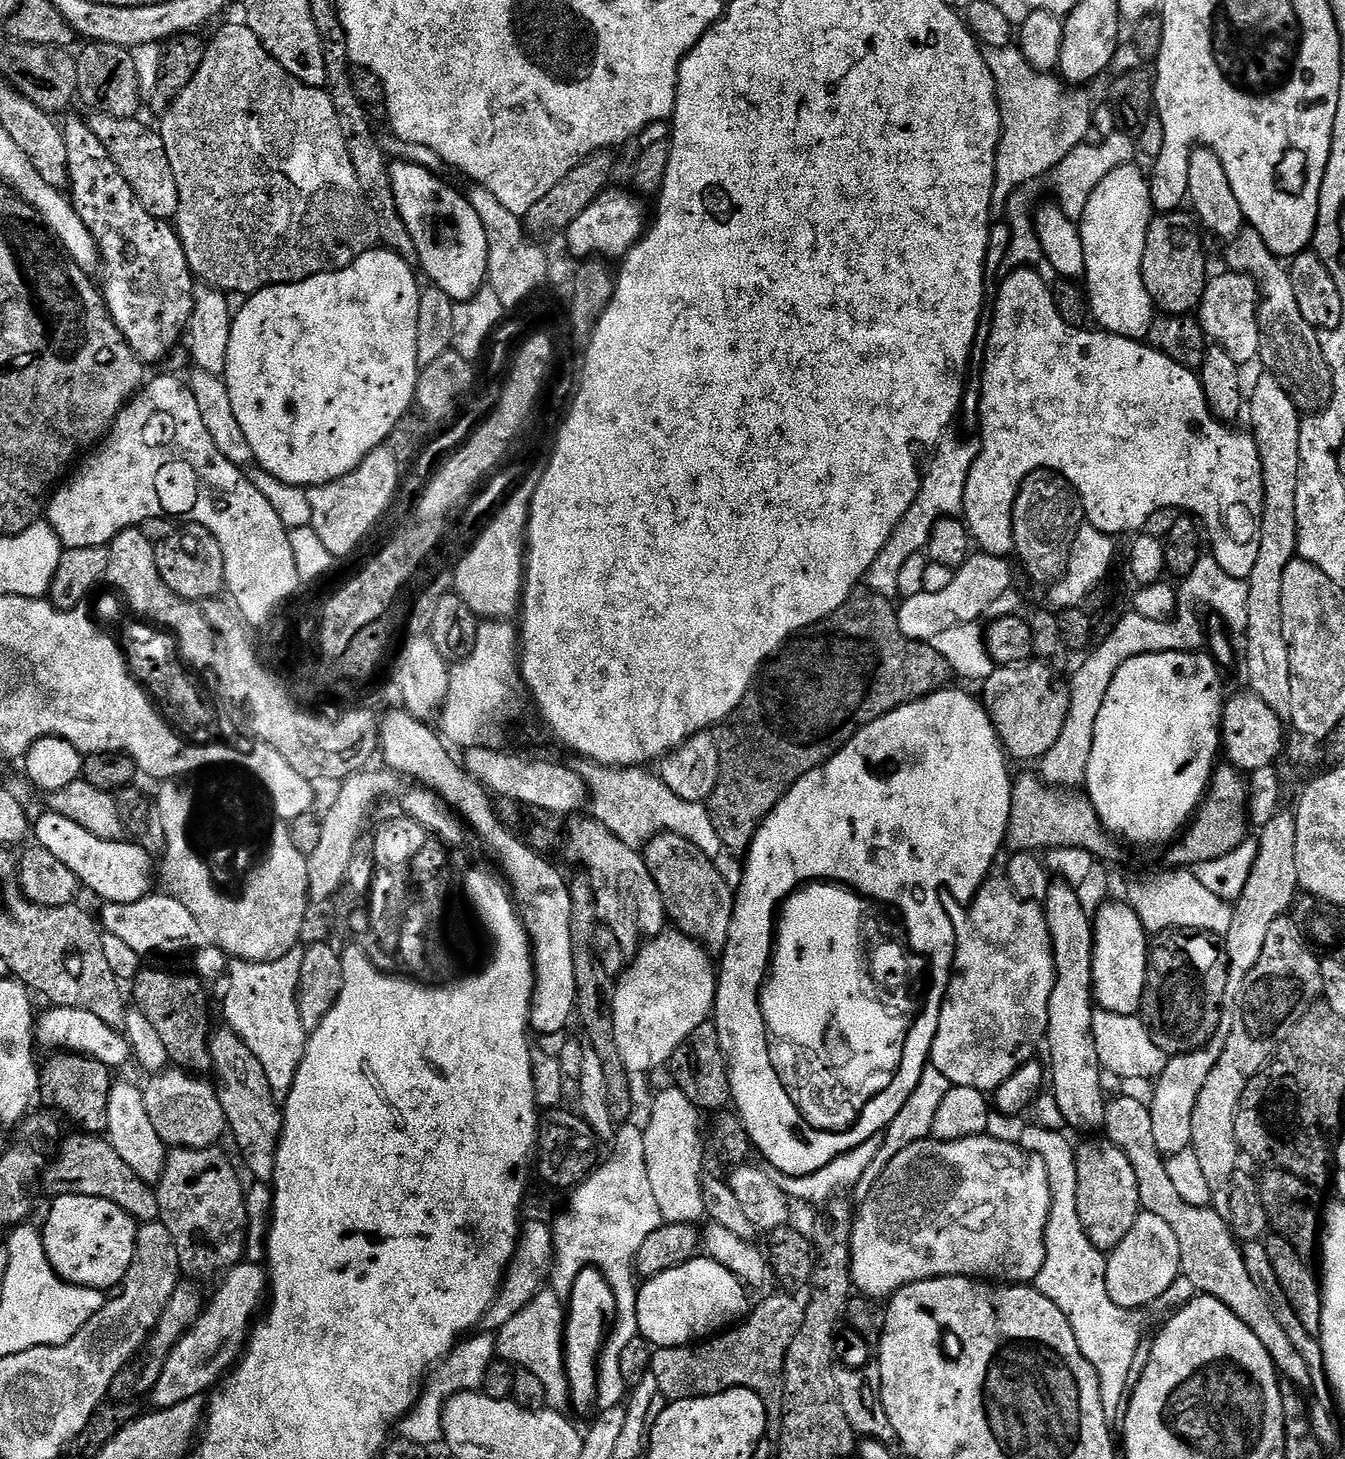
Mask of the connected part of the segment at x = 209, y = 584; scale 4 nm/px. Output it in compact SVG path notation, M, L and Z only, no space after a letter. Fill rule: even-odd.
M192 526L189 529L189 532L181 531L169 540L159 541L155 545L158 573L161 575L162 582L175 595L186 601L217 599L226 588L222 546L218 546L214 534L205 528Z

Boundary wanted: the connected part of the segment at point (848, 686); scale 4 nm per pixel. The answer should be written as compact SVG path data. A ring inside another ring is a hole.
M865 586L856 587L850 594L850 598L846 598L846 602L842 602L842 606L838 606L838 610L834 610L834 614L810 625L803 632L797 632L775 656L765 663L764 667L757 672L756 679L752 681L748 693L744 695L744 701L733 710L729 719L715 729L714 735L720 755L720 773L718 774L716 791L712 799L707 801L706 807L714 822L714 830L718 830L721 849L725 853L733 852L734 855L743 857L751 848L758 830L764 825L765 818L772 813L774 806L778 806L778 802L782 802L782 798L794 786L794 782L798 782L798 778L810 774L810 770L820 768L834 754L838 754L844 749L846 742L850 742L850 738L854 738L858 734L858 730L862 730L870 722L882 718L887 712L892 712L904 704L909 704L922 699L924 696L929 696L932 692L937 692L938 689L949 683L948 676L952 675L951 666L932 649L928 642L907 640L901 634L896 621L896 608L891 599L879 596Z

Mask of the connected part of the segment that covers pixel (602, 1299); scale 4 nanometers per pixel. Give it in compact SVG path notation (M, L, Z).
M583 1268L566 1298L564 1325L565 1374L569 1380L571 1407L584 1412L590 1404L590 1390L596 1387L598 1357L616 1322L616 1299L610 1282L597 1268Z

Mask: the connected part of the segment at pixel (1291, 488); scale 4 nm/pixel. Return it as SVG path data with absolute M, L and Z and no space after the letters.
M1260 374L1246 400L1246 412L1252 415L1251 435L1254 437L1260 461L1262 462L1262 482L1264 483L1264 519L1260 521L1258 537L1258 560L1254 570L1248 575L1250 590L1250 622L1246 639L1248 639L1248 684L1253 693L1259 695L1283 720L1291 719L1290 714L1290 654L1288 643L1282 630L1282 574L1286 566L1296 556L1296 482L1300 478L1300 426L1302 413L1296 404L1282 390L1273 376Z

